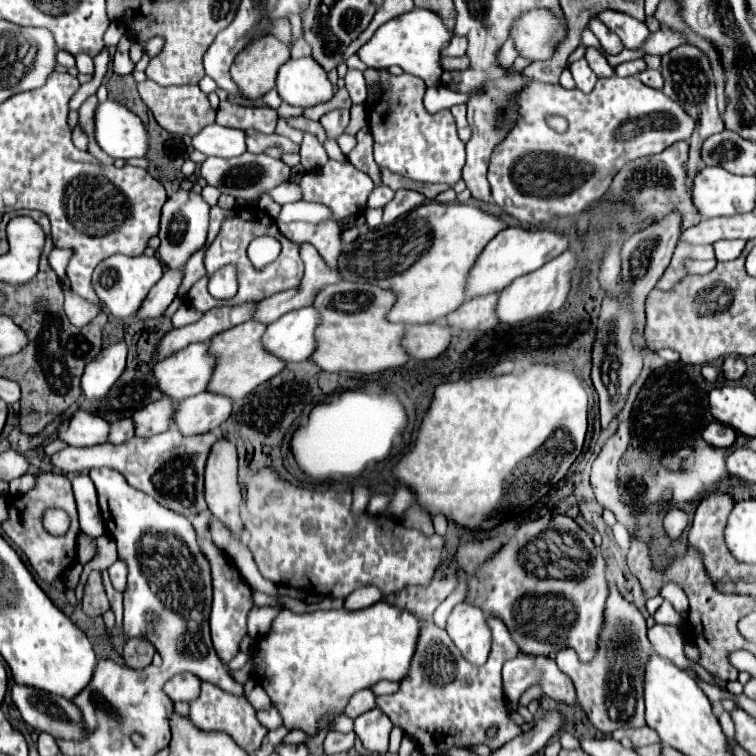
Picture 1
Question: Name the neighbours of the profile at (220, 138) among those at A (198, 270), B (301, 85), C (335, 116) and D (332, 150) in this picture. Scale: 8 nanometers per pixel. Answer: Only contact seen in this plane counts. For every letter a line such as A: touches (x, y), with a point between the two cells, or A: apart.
A: apart
B: apart
C: apart
D: apart

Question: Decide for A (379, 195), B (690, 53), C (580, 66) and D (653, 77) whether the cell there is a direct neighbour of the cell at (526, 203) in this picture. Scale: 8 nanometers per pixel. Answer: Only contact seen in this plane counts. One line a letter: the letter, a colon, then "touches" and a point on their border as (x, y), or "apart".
A: apart
B: touches (683, 109)
C: touches (590, 91)
D: touches (647, 85)

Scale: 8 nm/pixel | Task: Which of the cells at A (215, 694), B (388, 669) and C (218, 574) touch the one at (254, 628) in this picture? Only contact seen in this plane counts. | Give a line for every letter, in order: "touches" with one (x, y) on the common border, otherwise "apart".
A: apart
B: touches (269, 626)
C: touches (247, 618)

